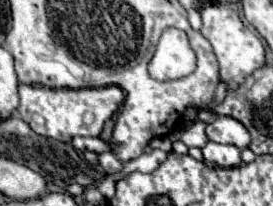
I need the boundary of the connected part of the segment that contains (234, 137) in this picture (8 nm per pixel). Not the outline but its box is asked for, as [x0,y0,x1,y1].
[206,116,250,150]

